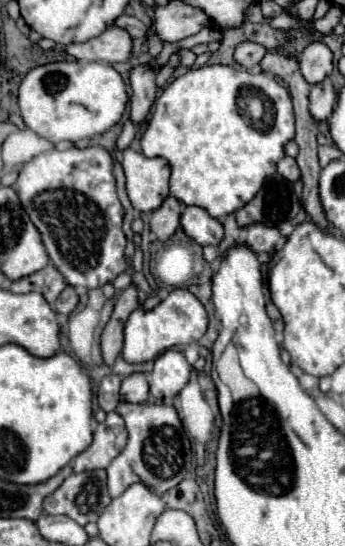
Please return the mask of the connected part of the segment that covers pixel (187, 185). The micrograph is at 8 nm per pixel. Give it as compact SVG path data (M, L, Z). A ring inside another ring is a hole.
M204 65L200 69L190 69L184 75L176 77L164 93L156 101L156 109L148 123L148 129L142 137L142 153L146 157L164 157L172 167L170 177L170 195L186 205L198 205L206 209L214 219L236 213L246 205L258 189L262 189L264 181L276 173L276 163L284 157L284 145L294 139L294 113L292 113L292 99L286 87L274 81L270 75L260 71L246 71L242 67L228 67L228 65ZM246 77L262 77L262 89L270 91L268 99L276 109L274 127L268 133L260 133L246 125L240 117L236 107L236 97L242 87L246 87Z

